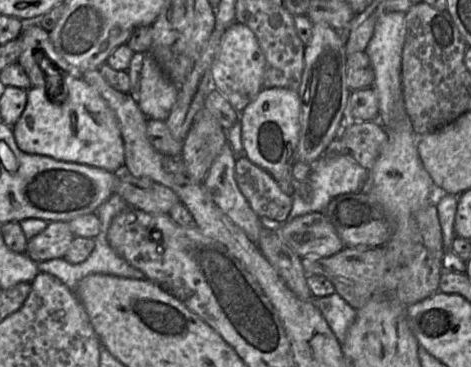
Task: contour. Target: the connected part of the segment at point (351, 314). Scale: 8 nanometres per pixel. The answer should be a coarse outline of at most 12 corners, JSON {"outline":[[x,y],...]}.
{"outline":[[337,292],[314,302],[343,343],[357,310]]}

